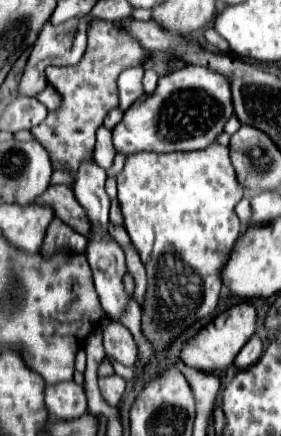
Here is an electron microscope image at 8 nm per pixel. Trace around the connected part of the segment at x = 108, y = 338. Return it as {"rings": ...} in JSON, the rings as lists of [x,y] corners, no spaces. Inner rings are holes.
{"rings":[[[110,320],[110,324],[102,326],[102,342],[106,356],[122,362],[124,366],[132,366],[136,362],[136,342],[130,330],[118,320]]]}

